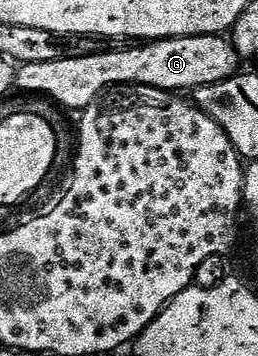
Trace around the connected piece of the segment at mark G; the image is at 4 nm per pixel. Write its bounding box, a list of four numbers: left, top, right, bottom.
[16,34,239,112]

